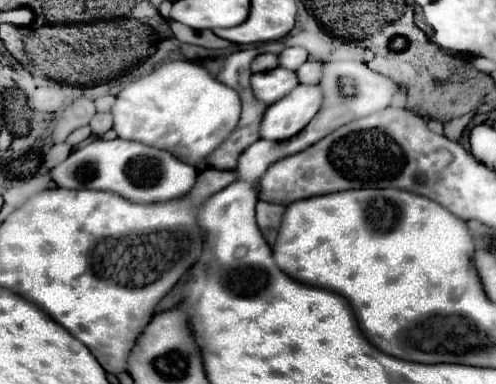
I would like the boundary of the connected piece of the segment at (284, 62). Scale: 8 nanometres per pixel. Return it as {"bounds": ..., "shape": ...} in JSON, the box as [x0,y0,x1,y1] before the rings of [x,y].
{"bounds":[278,46,308,70],"shape":[[[294,46],[294,48],[284,48],[278,58],[280,58],[280,66],[282,66],[282,68],[298,70],[298,68],[308,60],[308,52],[306,52],[304,48]]]}

